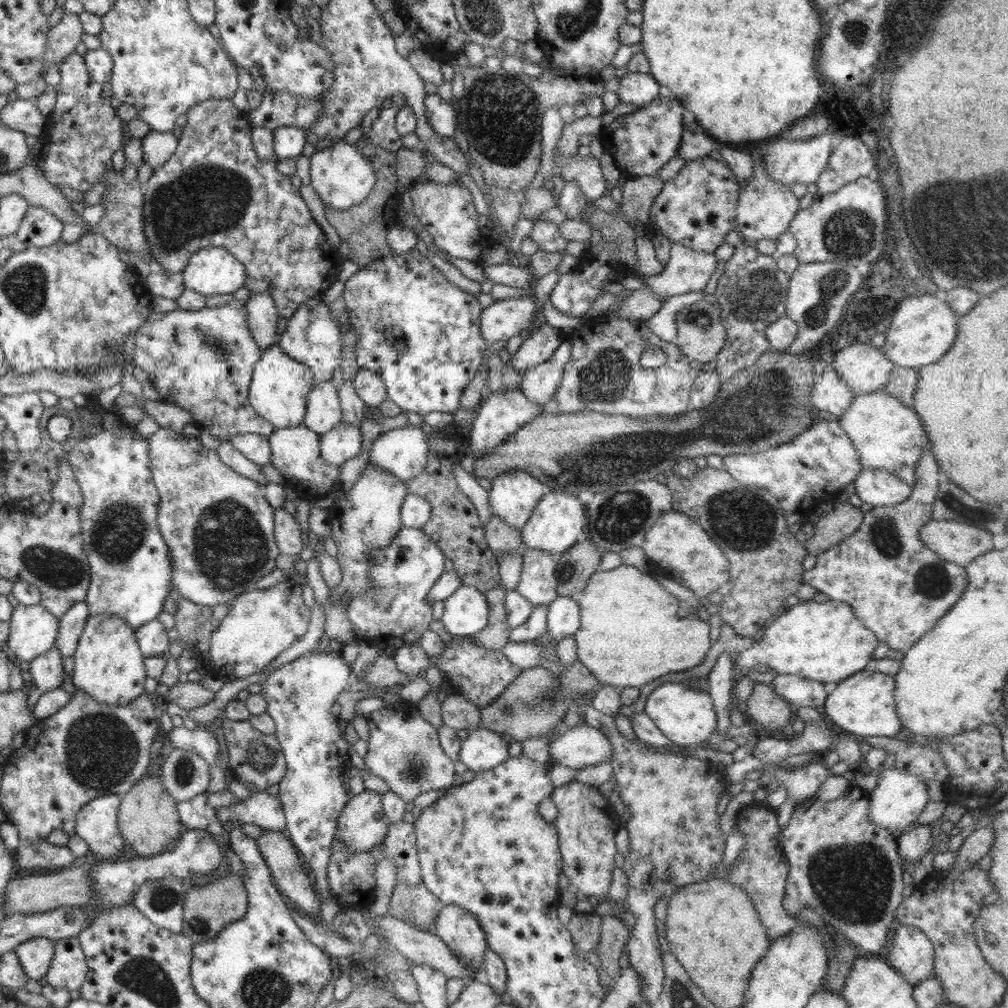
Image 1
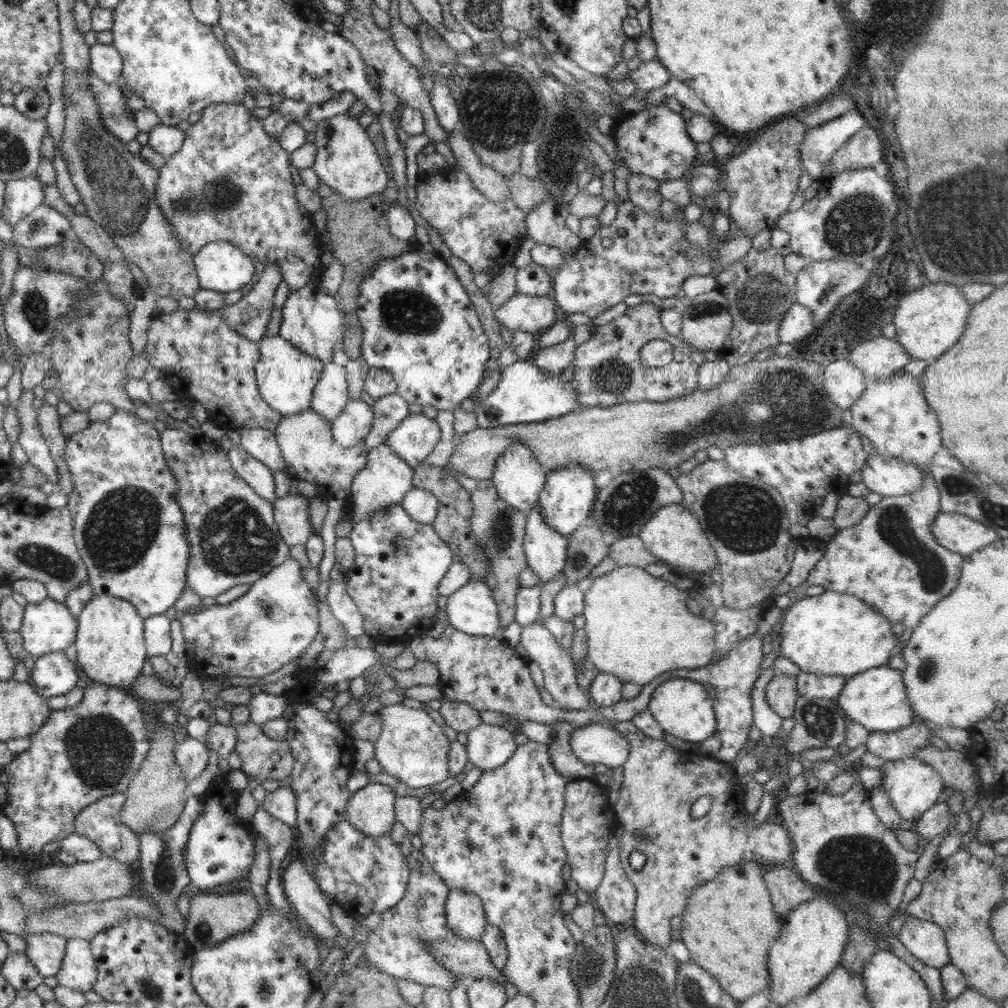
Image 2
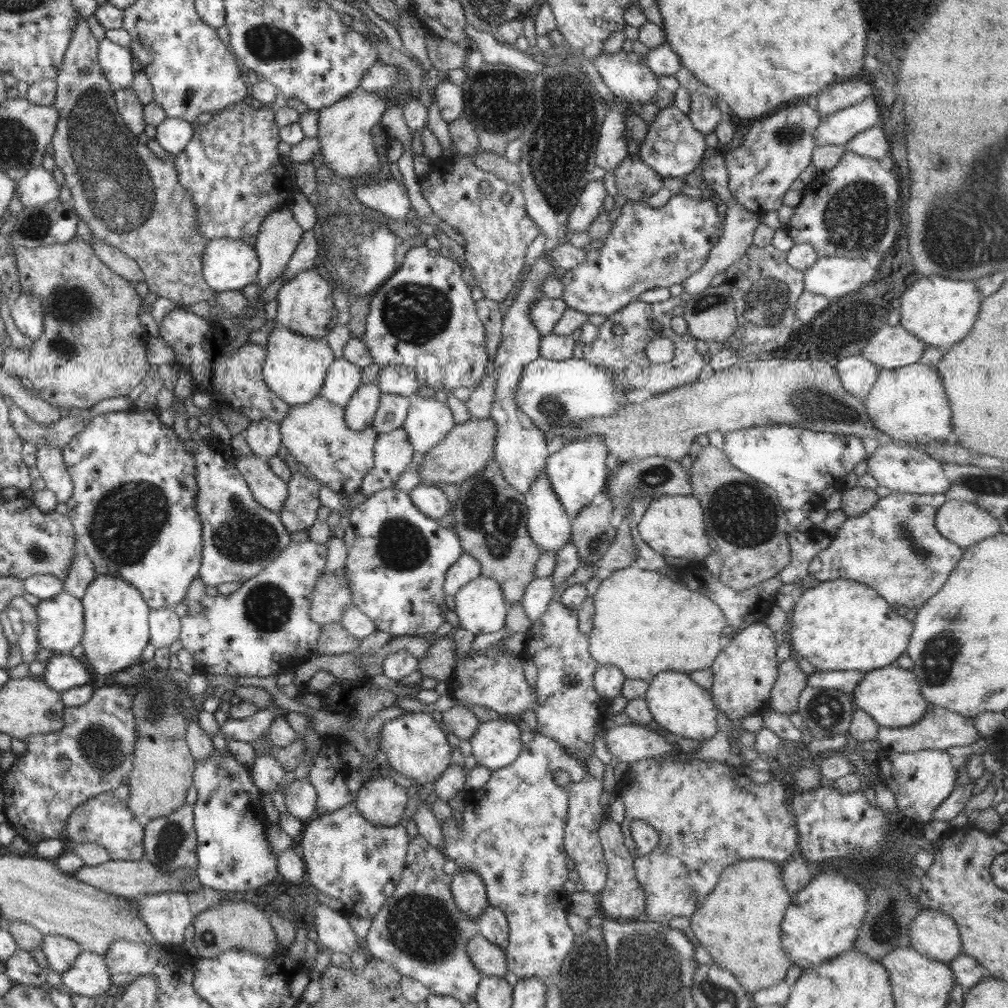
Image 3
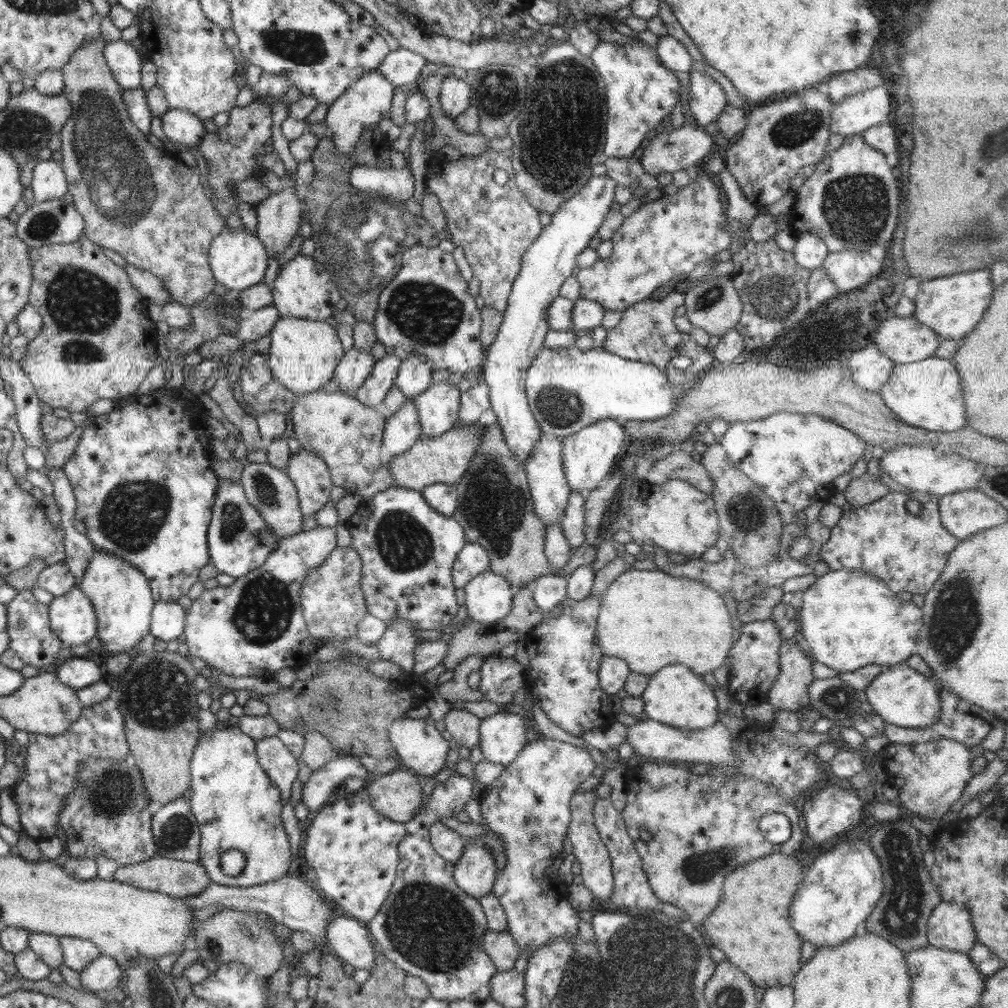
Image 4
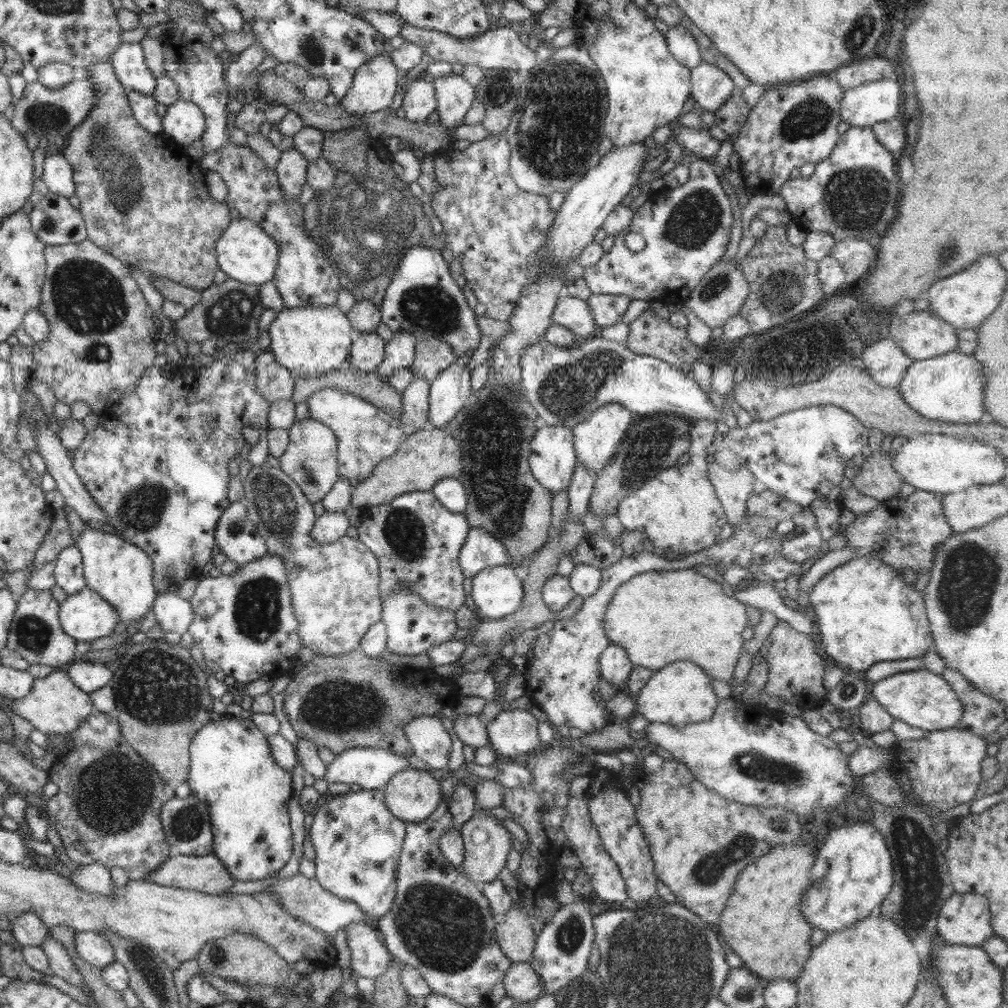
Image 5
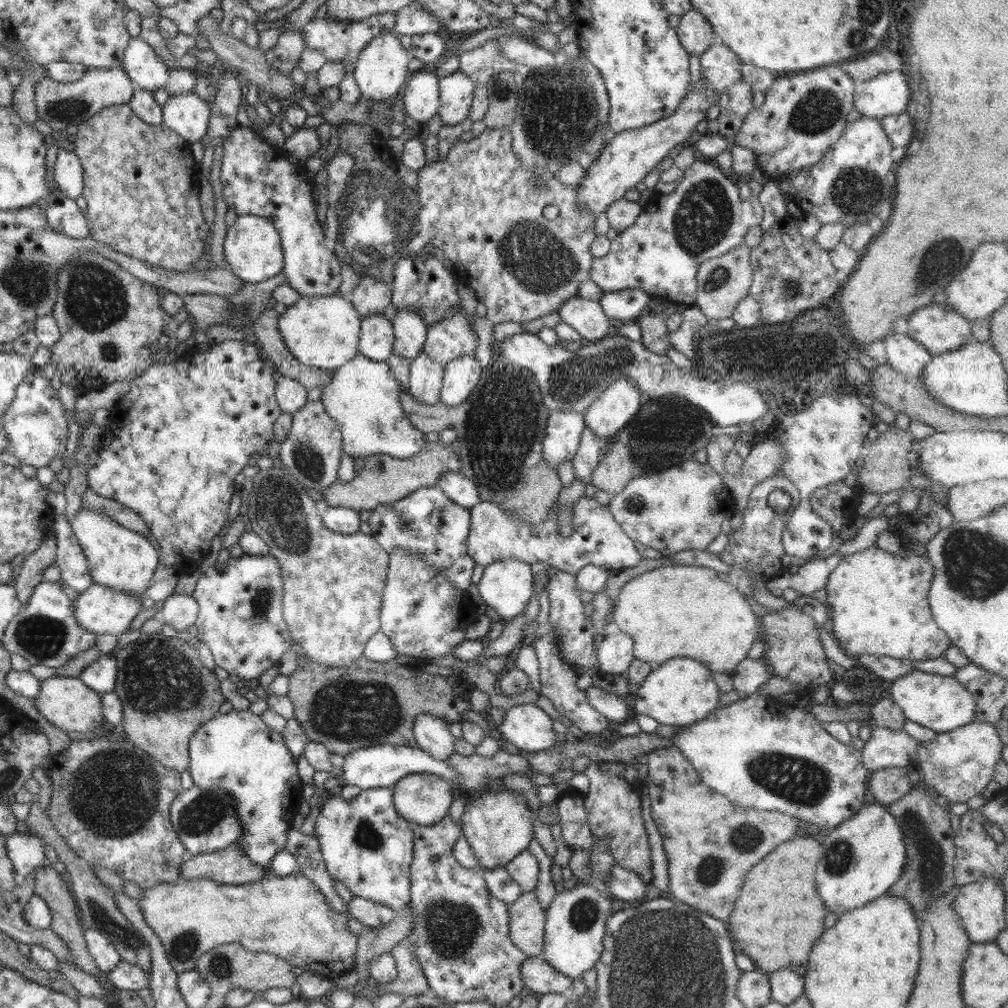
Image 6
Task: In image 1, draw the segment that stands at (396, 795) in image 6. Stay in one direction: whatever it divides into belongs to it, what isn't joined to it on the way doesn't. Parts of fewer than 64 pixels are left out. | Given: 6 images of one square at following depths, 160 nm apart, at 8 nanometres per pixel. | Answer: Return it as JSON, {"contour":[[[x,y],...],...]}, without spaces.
{"contour":[[[365,790],[351,795],[340,813],[335,838],[351,852],[369,852],[382,843],[389,820],[382,808],[382,794]]]}

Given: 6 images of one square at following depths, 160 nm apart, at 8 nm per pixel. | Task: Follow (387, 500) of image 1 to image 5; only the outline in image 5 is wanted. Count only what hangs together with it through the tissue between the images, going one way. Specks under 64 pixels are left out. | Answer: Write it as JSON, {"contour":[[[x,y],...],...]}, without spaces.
{"contour":[[[414,374],[412,382],[402,393],[402,418],[399,418],[402,427],[413,427],[423,430],[429,426],[428,414],[430,400],[430,382],[426,378]]]}

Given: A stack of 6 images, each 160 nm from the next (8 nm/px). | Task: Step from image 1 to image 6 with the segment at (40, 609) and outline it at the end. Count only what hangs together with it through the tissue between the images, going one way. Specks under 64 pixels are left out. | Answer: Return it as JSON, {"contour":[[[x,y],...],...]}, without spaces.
{"contour":[[[92,583],[84,592],[74,597],[75,617],[78,624],[94,634],[114,634],[120,636],[129,632],[130,623],[142,609],[144,596],[134,596],[129,592],[118,591],[114,588]]]}

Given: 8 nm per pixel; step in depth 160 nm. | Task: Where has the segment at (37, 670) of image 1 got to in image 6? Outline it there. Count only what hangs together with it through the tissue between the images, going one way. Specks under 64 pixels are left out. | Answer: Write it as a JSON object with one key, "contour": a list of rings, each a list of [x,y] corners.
{"contour":[[[102,653],[96,662],[86,666],[82,670],[79,679],[86,684],[88,688],[99,693],[109,693],[115,689],[116,675],[118,667],[116,667],[116,658],[114,653],[110,656]]]}

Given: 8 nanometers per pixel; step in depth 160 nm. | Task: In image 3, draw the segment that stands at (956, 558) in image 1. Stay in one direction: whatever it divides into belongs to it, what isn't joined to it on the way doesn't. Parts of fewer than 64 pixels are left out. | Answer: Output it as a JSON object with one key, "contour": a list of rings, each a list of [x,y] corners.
{"contour":[[[946,500],[937,510],[935,526],[963,550],[1001,532],[998,521],[984,508],[965,500]]]}

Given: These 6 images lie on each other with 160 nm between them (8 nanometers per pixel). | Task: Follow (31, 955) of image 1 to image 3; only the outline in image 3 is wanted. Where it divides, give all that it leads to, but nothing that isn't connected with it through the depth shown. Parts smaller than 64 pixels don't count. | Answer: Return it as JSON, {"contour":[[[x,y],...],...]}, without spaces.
{"contour":[[[46,935],[42,952],[46,956],[49,970],[63,973],[74,964],[76,957],[82,952],[82,947],[66,936]]]}

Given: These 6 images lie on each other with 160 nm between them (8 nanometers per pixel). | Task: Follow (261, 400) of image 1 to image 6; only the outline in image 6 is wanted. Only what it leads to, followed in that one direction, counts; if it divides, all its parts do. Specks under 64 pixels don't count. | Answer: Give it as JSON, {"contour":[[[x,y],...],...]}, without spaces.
{"contour":[[[340,295],[332,296],[301,296],[294,304],[282,310],[278,317],[277,327],[281,337],[294,355],[304,365],[334,371],[352,360],[359,352],[357,344],[361,331],[362,317],[356,312],[354,305]]]}

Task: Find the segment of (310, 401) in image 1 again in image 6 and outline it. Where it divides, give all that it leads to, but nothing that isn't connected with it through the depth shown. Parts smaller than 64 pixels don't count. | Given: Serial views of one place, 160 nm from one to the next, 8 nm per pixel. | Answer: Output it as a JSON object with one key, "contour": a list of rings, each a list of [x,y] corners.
{"contour":[[[381,314],[363,317],[357,349],[366,358],[387,362],[393,354],[393,323]]]}

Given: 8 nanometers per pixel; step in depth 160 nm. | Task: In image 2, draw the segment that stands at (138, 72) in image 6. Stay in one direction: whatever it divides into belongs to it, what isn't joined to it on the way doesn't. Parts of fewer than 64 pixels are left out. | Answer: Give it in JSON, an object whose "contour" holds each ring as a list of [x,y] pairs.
{"contour":[[[96,43],[90,47],[91,71],[104,82],[119,83],[123,60],[118,49],[111,45]]]}

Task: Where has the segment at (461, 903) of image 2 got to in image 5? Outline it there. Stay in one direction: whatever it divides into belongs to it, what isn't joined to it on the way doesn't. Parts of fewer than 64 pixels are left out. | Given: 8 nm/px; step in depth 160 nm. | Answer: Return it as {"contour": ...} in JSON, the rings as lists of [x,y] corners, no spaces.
{"contour":[[[479,805],[474,816],[467,820],[462,828],[461,837],[464,845],[464,862],[458,866],[462,870],[462,875],[474,881],[478,886],[483,883],[494,881],[498,874],[506,867],[506,862],[510,849],[512,848],[512,835],[503,824],[499,823],[497,818],[492,815],[486,815],[481,810],[484,807]]]}

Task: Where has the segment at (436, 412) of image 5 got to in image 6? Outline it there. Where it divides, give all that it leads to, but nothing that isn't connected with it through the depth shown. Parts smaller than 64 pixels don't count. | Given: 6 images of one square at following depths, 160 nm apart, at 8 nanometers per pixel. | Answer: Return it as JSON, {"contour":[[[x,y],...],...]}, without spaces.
{"contour":[[[463,354],[447,362],[440,401],[448,406],[462,404],[478,385],[482,371],[475,354]]]}

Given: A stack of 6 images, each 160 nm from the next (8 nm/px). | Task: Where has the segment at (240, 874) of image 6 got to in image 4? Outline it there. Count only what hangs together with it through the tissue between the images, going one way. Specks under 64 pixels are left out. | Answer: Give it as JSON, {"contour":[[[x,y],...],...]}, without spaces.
{"contour":[[[154,856],[150,860],[138,864],[130,864],[130,866],[120,865],[116,870],[115,881],[144,891],[162,892],[170,897],[176,896],[180,898],[198,895],[202,890],[206,889],[208,884],[212,884],[206,869],[200,863],[173,860],[164,856]]]}

